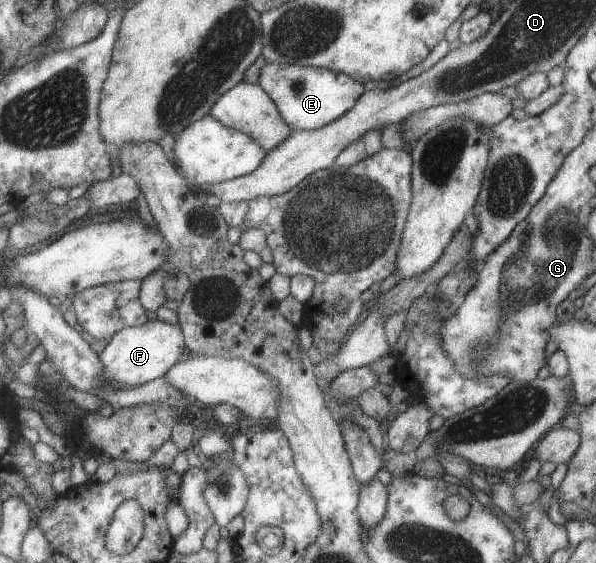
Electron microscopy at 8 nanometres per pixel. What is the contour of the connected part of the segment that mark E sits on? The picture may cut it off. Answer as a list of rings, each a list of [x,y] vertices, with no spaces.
[[[266,63],[260,69],[258,86],[274,103],[278,114],[291,131],[314,130],[332,123],[342,113],[352,109],[364,93],[362,84],[348,75],[325,68],[286,65],[278,67]]]

